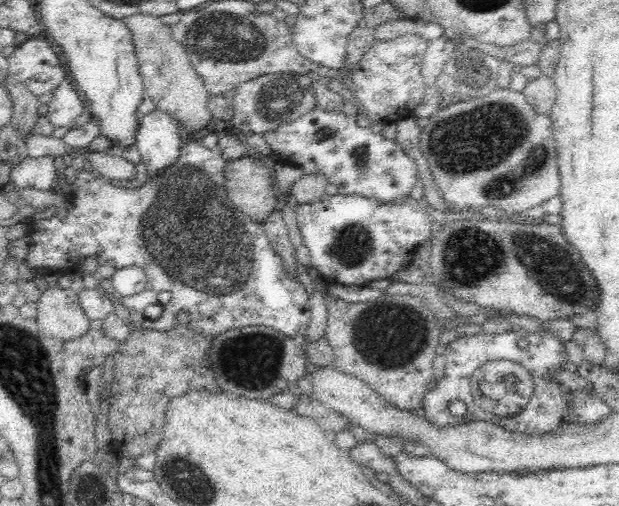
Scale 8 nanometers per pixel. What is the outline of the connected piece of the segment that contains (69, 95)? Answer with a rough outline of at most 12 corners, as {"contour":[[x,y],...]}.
{"contour":[[67,77],[54,89],[46,118],[56,127],[74,127],[87,115],[82,97]]}

